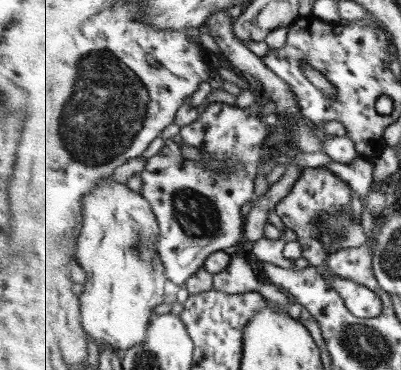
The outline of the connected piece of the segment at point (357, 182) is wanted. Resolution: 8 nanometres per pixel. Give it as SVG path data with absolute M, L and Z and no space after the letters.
M358 157L353 163L339 163L331 161L327 165L319 165L317 168L326 168L334 175L343 178L357 193L360 201L365 201L369 191L374 188L375 164L371 159Z

